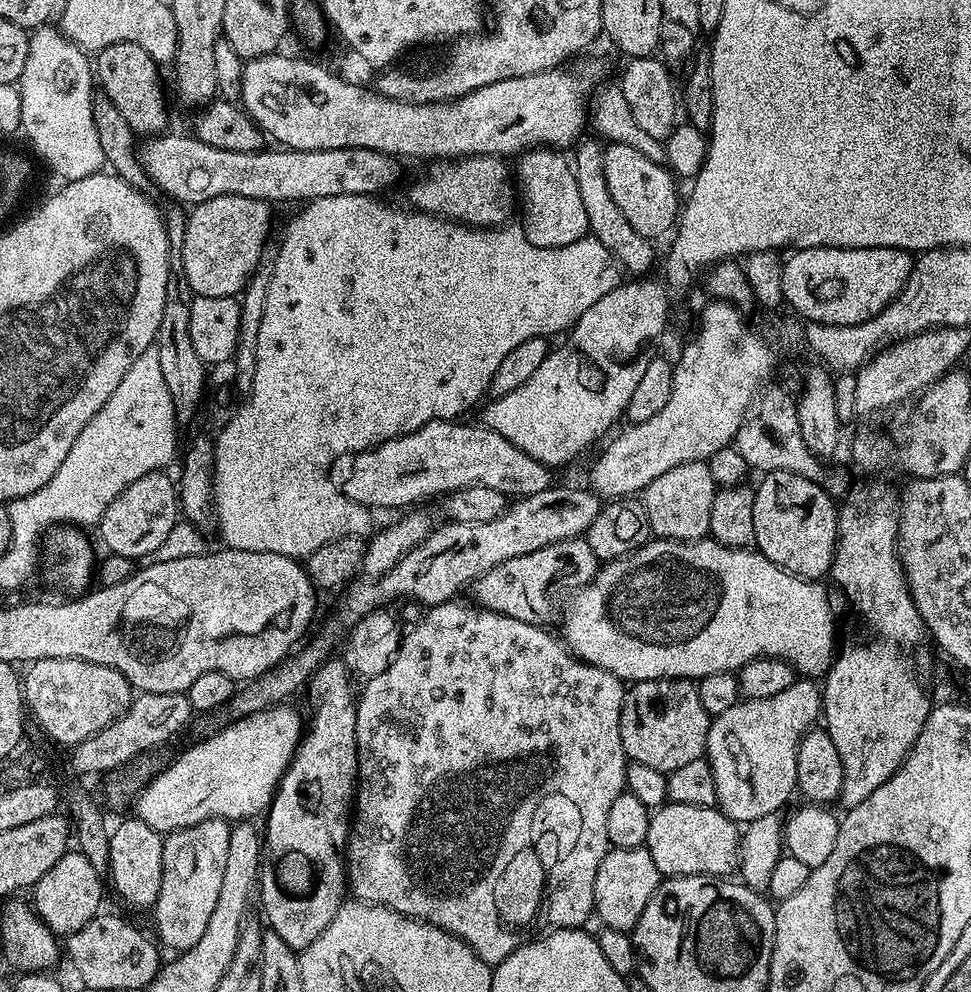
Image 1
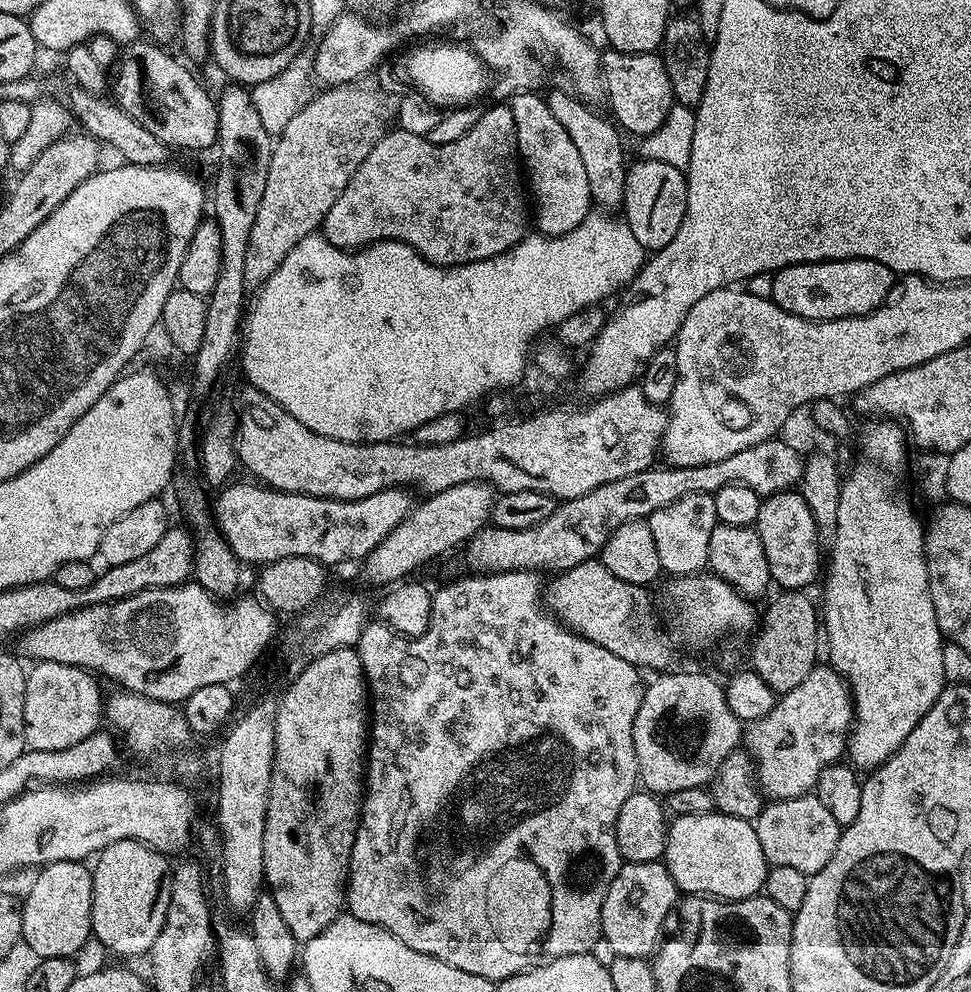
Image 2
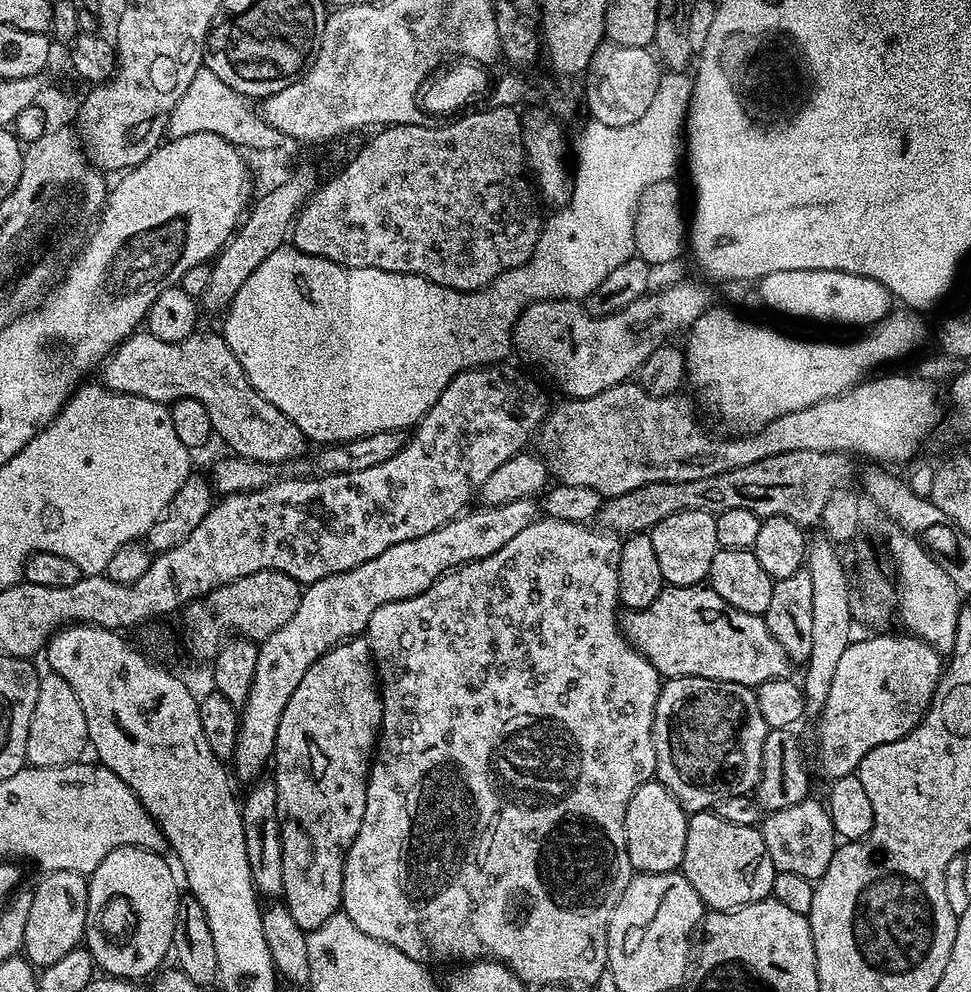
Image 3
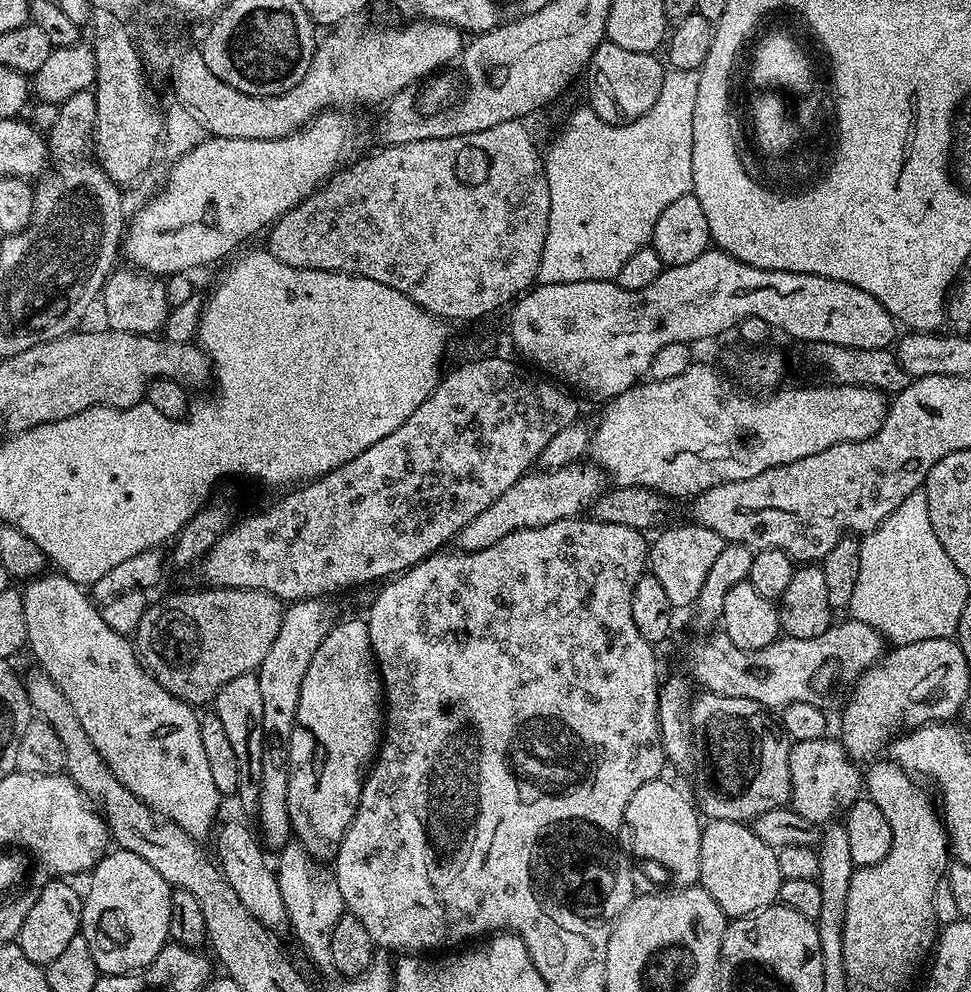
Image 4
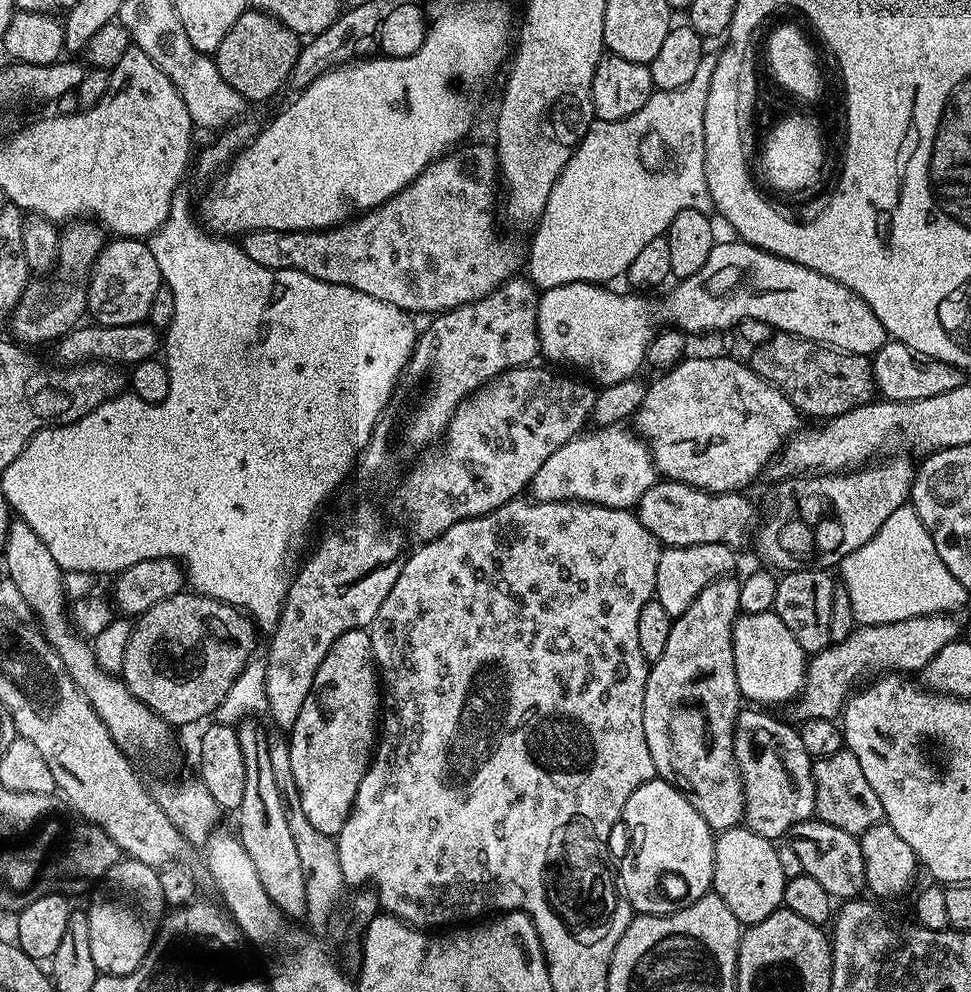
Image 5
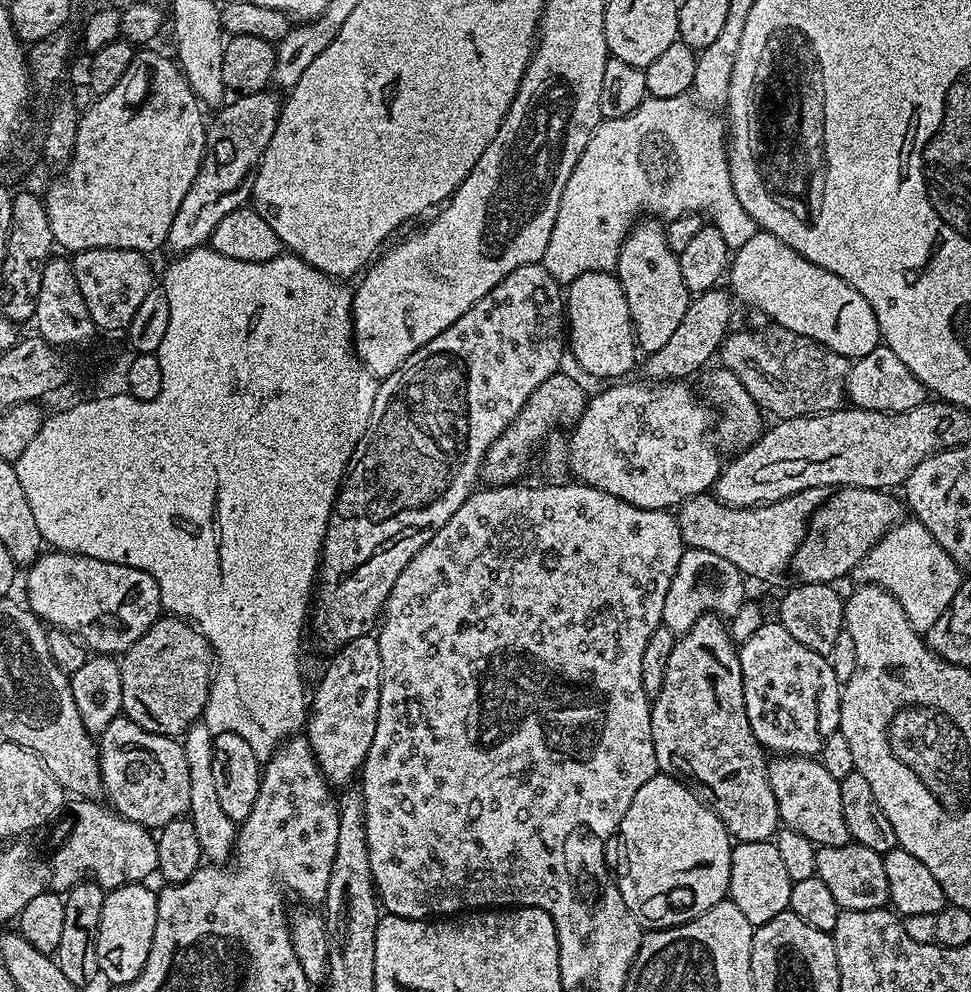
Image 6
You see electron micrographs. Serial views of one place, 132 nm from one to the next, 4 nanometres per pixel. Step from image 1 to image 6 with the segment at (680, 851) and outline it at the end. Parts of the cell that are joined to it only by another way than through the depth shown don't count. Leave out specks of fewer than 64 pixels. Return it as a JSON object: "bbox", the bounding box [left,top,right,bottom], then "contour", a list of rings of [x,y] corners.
{"bbox":[728,840,793,926],"contour":[[[772,840],[737,843],[730,858],[728,896],[742,910],[746,922],[759,926],[770,922],[778,914],[788,911],[793,880],[786,874],[786,865]]]}

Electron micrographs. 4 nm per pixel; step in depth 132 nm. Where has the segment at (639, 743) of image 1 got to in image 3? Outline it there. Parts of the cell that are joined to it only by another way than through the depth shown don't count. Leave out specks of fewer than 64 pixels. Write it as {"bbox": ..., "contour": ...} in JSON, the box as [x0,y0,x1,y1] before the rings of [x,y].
{"bbox":[654,676,769,814],"contour":[[[689,676],[665,679],[654,706],[655,779],[689,814],[714,810],[726,798],[755,793],[769,731],[753,689]]]}

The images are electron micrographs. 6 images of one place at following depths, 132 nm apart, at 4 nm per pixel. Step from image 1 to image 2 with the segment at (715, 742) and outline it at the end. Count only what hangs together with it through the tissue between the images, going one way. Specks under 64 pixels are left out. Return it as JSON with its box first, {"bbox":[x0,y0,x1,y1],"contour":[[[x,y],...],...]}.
{"bbox":[742,666,853,801],"contour":[[[818,666],[810,670],[799,686],[794,686],[794,690],[783,693],[777,699],[770,714],[751,721],[743,729],[742,744],[754,761],[759,791],[769,801],[809,795],[815,789],[818,774],[822,774],[824,767],[837,763],[845,755],[853,719],[852,693],[847,680],[831,666]]]}

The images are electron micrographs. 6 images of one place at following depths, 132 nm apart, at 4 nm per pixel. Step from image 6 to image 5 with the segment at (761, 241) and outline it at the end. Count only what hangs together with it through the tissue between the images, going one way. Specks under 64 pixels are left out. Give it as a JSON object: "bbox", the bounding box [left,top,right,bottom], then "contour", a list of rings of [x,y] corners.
{"bbox":[536,238,889,386],"contour":[[[731,238],[723,244],[717,242],[713,244],[710,250],[710,258],[706,258],[706,266],[702,266],[702,270],[698,270],[698,274],[690,274],[685,280],[676,280],[673,288],[665,294],[661,300],[651,300],[648,294],[632,294],[636,296],[627,296],[624,292],[611,292],[611,287],[601,286],[599,284],[587,284],[586,282],[574,282],[573,284],[563,284],[562,286],[554,286],[553,288],[545,288],[540,292],[540,301],[538,302],[538,318],[536,319],[536,333],[538,334],[538,342],[540,343],[540,352],[553,365],[569,364],[572,368],[581,368],[585,372],[585,377],[591,378],[597,385],[607,386],[614,382],[622,382],[623,380],[631,380],[637,375],[636,372],[640,367],[645,367],[648,359],[648,347],[656,333],[661,331],[665,326],[675,326],[679,331],[685,334],[691,332],[720,332],[723,328],[735,329],[738,324],[746,318],[758,318],[759,321],[768,322],[776,332],[788,332],[790,335],[800,336],[802,340],[812,340],[814,343],[825,344],[840,352],[853,352],[856,355],[864,355],[871,357],[878,349],[889,339],[887,330],[882,326],[882,322],[878,322],[878,318],[874,318],[874,310],[870,310],[870,306],[866,306],[866,302],[862,298],[858,298],[858,294],[854,294],[850,290],[846,290],[846,286],[842,286],[838,282],[834,282],[830,278],[826,278],[822,274],[818,274],[814,270],[810,270],[801,264],[790,262],[786,258],[778,258],[774,254],[770,254],[766,250],[754,247],[753,244],[745,244],[739,239]]]}

